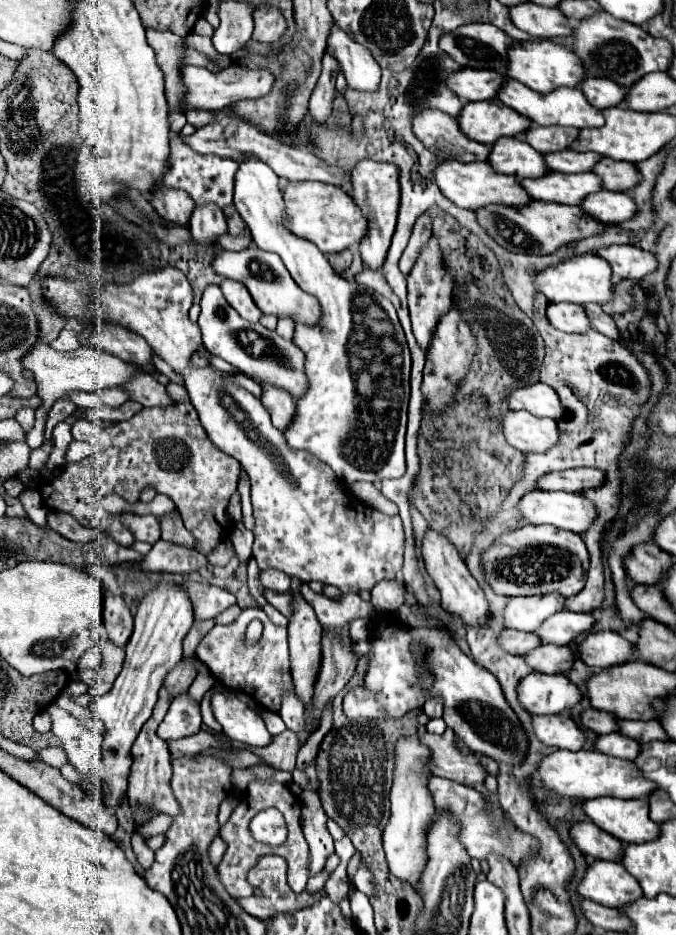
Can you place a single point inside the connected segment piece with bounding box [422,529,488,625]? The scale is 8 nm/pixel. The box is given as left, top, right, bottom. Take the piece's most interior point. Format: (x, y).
(460, 593)

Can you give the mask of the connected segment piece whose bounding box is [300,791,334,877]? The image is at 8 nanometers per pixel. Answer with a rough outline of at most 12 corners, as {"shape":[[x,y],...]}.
{"shape":[[302,791],[302,829],[310,877],[334,853],[328,817],[316,791]]}

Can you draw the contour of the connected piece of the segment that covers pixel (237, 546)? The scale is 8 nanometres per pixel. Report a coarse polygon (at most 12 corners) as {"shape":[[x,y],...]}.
{"shape":[[242,523],[232,529],[232,545],[240,563],[252,557],[254,535]]}

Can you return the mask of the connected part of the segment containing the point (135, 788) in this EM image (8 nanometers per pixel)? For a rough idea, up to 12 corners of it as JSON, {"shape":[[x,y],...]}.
{"shape":[[162,687],[132,747],[128,803],[178,811],[166,741],[156,735],[172,697]]}

